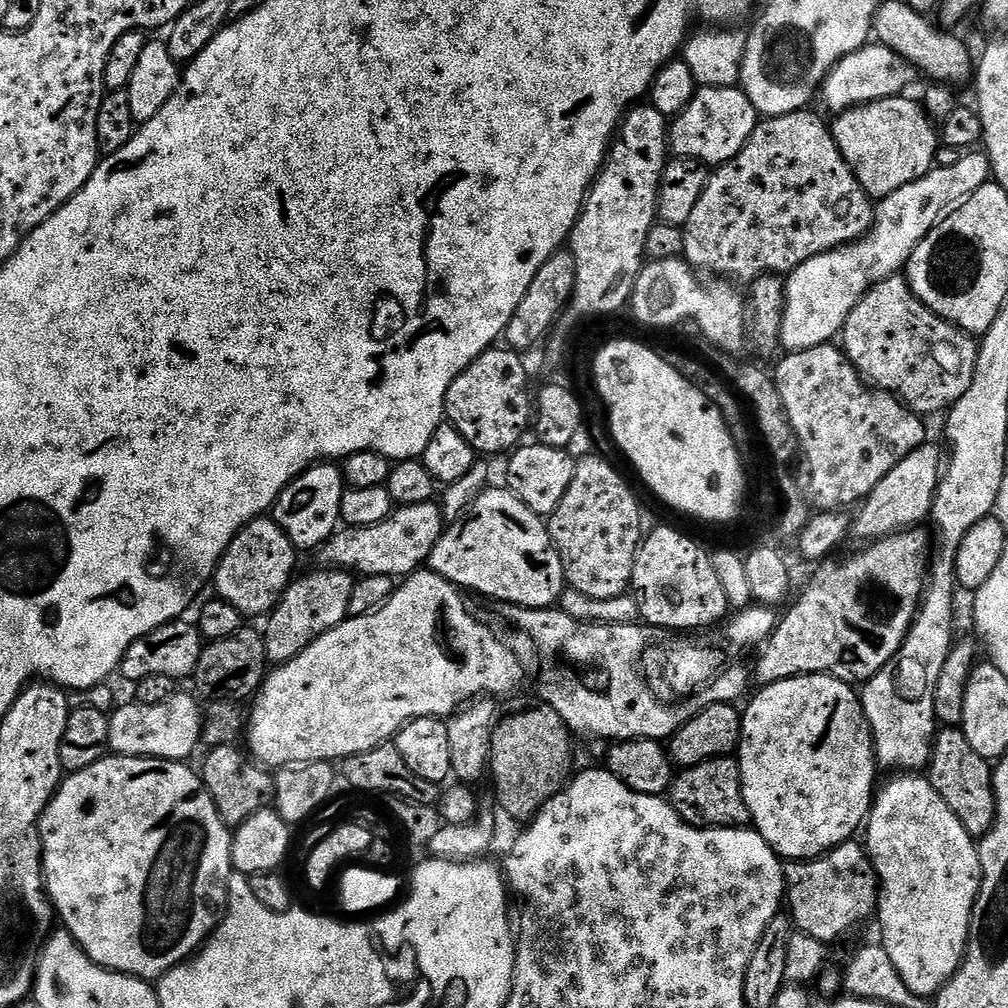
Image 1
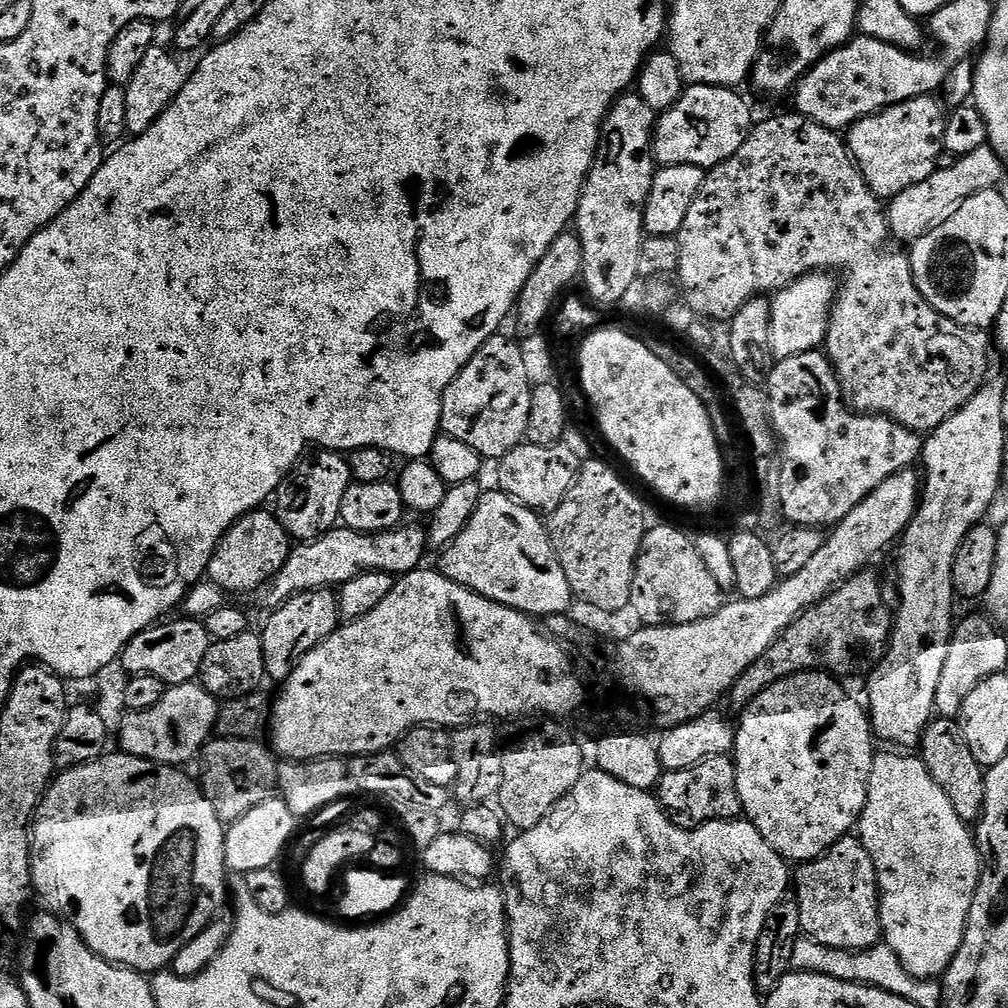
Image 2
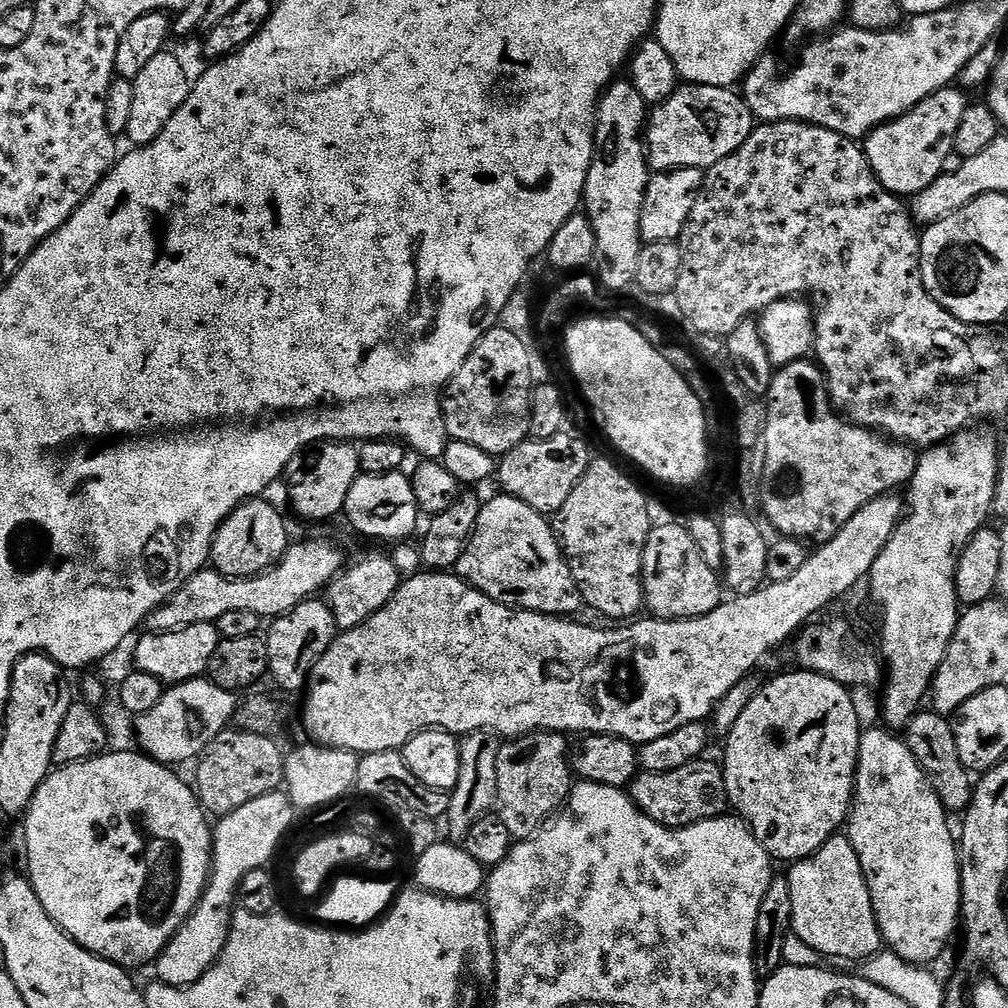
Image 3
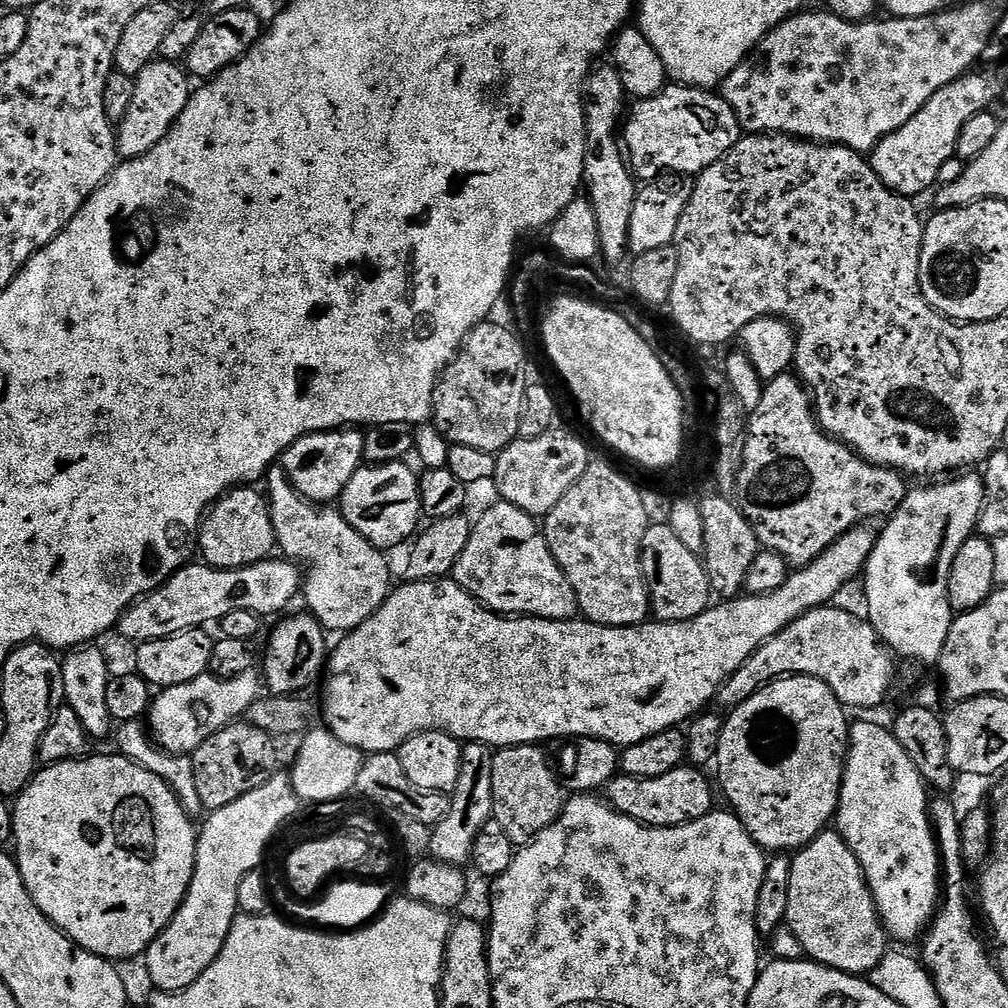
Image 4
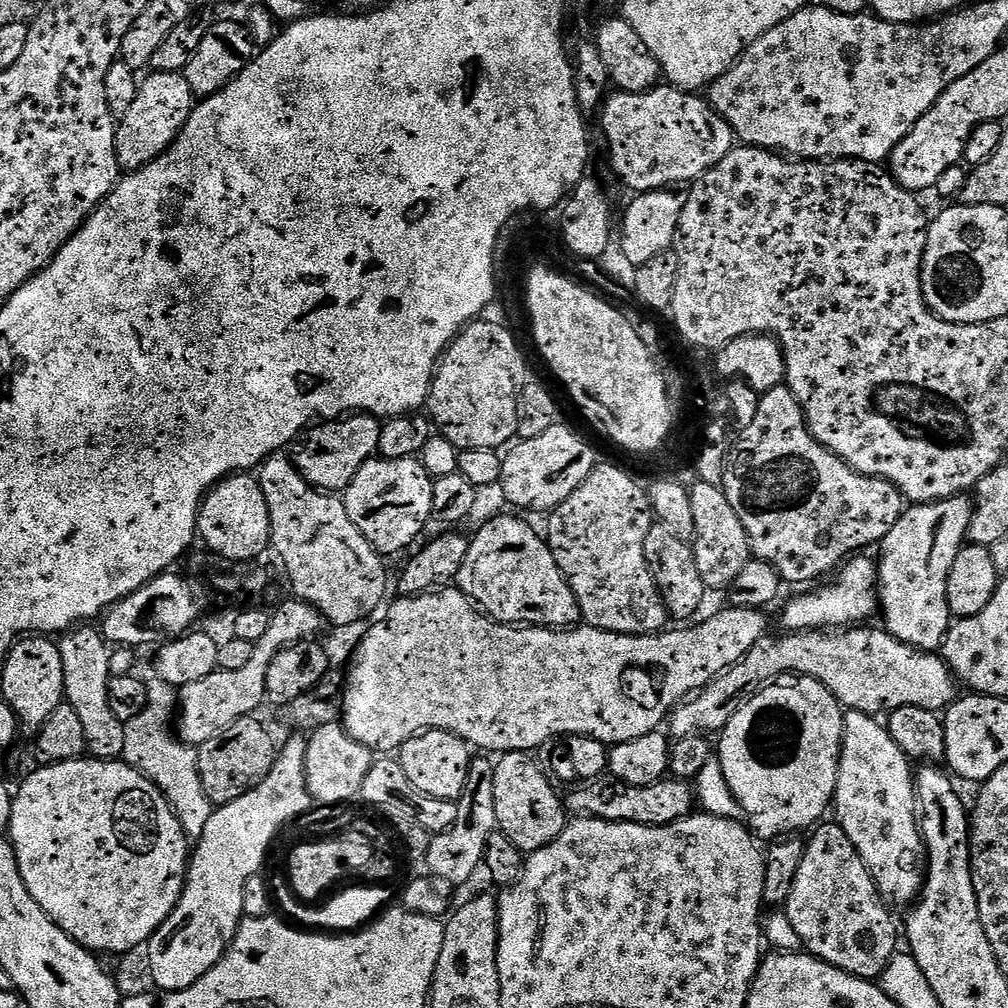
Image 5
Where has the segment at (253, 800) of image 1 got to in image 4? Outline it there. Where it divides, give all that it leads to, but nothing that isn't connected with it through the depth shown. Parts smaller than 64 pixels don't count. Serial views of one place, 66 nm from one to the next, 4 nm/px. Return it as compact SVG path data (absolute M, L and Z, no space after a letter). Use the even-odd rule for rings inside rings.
M233 722L206 738L206 742L202 742L202 746L198 746L198 750L191 755L194 780L198 782L198 798L204 809L209 813L222 810L222 806L238 802L242 794L258 790L258 786L277 775L276 744L269 732L258 730L258 726L247 722Z

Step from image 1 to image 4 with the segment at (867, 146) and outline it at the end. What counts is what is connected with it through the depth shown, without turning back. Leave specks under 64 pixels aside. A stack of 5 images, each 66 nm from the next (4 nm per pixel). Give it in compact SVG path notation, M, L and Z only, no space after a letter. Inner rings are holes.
M972 70L958 77L954 82L950 82L950 86L942 86L942 90L938 90L938 94L934 94L934 98L930 98L930 102L926 102L926 106L922 106L922 110L918 110L918 114L914 114L910 122L906 122L906 126L894 130L894 134L886 134L886 138L882 138L882 142L878 142L878 146L872 149L871 166L890 191L897 192L899 196L917 198L916 196L922 195L927 188L935 189L938 184L938 170L956 156L962 126L976 114L989 111L1005 95L1004 80L996 70L976 71Z

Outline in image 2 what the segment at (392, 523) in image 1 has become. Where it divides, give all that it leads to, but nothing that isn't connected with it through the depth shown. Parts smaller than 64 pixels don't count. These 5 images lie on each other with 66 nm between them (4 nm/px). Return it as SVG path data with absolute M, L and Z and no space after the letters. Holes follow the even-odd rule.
M401 523L385 532L359 532L353 528L337 526L324 532L317 540L300 542L293 547L282 570L268 581L259 593L258 599L275 610L292 596L309 592L315 588L343 586L364 572L387 572L403 574L412 572L425 563L424 552L429 551L428 533L416 524Z

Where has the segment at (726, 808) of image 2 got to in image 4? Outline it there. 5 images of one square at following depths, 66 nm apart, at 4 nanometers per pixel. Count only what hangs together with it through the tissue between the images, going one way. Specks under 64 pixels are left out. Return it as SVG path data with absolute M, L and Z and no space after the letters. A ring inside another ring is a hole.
M681 766L670 770L670 774L658 774L658 778L638 778L617 774L606 785L607 803L616 812L634 818L640 824L651 828L673 828L694 822L698 818L710 815L714 810L712 804L718 800L718 792L708 781L707 771L696 766Z

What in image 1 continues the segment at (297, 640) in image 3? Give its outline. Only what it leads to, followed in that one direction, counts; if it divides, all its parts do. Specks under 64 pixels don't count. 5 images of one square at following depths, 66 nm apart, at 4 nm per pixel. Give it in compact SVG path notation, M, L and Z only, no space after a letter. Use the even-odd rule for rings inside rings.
M320 566L317 572L308 572L301 580L300 577L293 579L280 597L279 604L267 617L268 625L262 628L269 661L276 666L290 662L322 634L348 619L348 603L351 600L353 585L353 573L331 566Z

